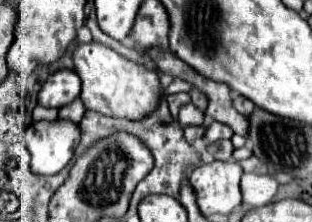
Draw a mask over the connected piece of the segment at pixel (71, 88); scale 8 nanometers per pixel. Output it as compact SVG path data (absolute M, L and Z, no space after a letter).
M58 70L44 82L38 104L48 108L62 108L80 94L80 78L74 70Z

